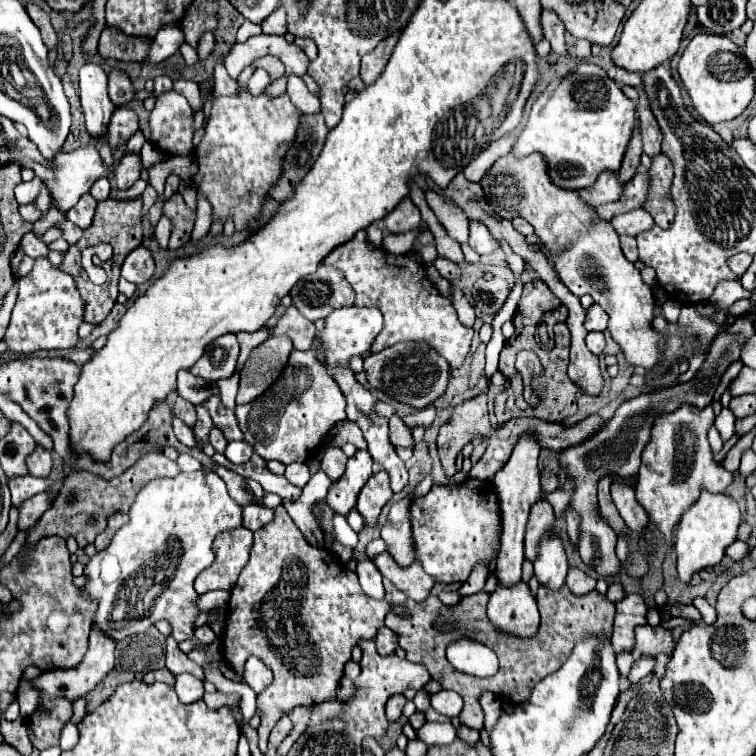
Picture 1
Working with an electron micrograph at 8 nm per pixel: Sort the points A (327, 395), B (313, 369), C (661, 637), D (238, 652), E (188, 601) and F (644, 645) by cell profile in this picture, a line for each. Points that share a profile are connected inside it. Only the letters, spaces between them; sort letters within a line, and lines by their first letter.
A B
C F
D
E

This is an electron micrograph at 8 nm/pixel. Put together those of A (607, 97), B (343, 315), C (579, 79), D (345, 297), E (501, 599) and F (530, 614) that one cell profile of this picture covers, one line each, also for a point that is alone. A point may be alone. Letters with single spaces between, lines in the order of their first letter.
A C
B
D
E F

